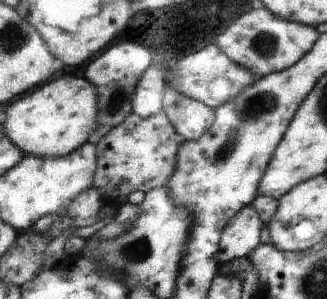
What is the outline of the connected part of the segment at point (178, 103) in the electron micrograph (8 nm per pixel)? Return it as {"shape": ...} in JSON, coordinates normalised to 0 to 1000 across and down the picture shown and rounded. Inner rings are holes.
{"shape":[[[520,284],[502,288],[498,371],[535,435],[566,472],[606,465],[645,431],[657,408],[657,368],[615,338],[544,311]]]}

